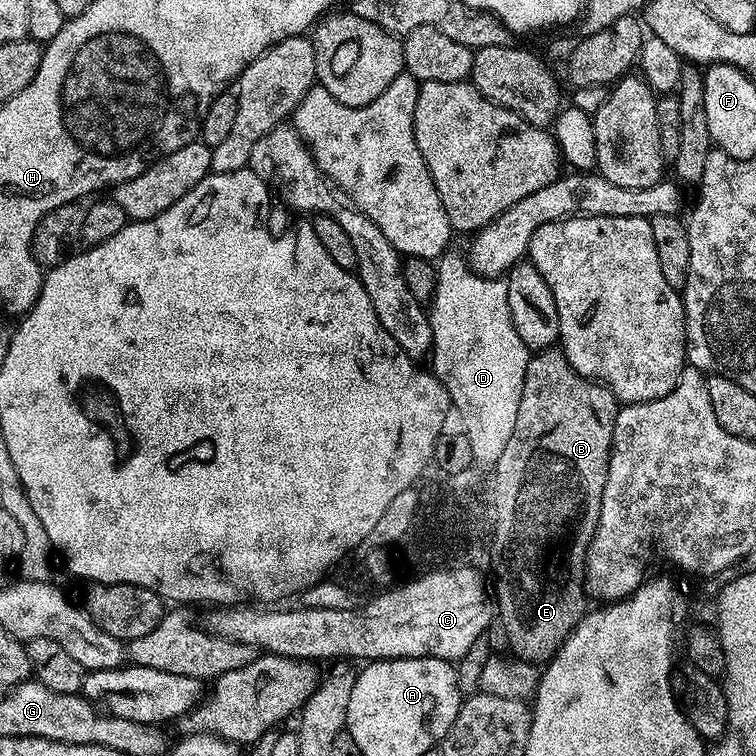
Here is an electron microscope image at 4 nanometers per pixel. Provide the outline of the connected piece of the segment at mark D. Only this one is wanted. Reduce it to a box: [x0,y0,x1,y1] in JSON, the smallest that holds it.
[428,250,530,469]

